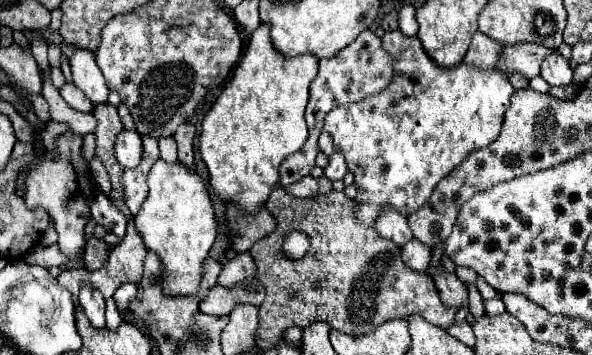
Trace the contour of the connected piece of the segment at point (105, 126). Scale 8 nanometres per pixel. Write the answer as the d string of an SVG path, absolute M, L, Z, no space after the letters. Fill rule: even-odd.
M110 104L104 106L96 106L94 108L94 118L98 120L98 126L94 130L96 134L96 154L100 156L100 160L104 162L108 174L110 174L110 182L112 182L112 196L122 200L122 184L120 184L120 172L122 166L116 162L114 158L114 140L118 136L118 132L124 130L122 120L118 116L118 110Z

